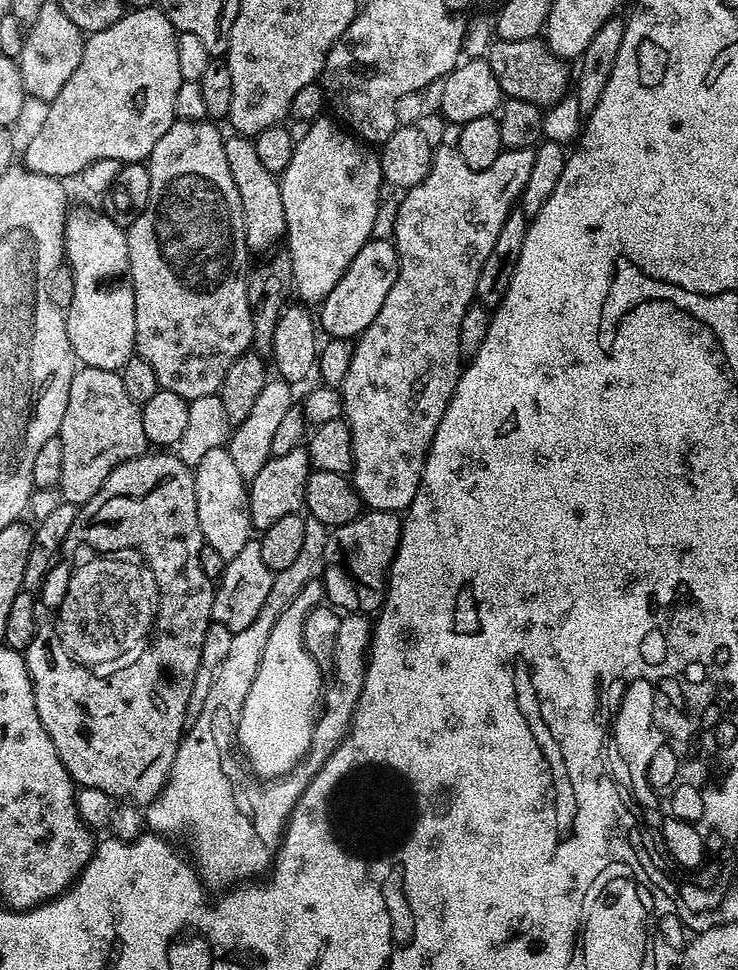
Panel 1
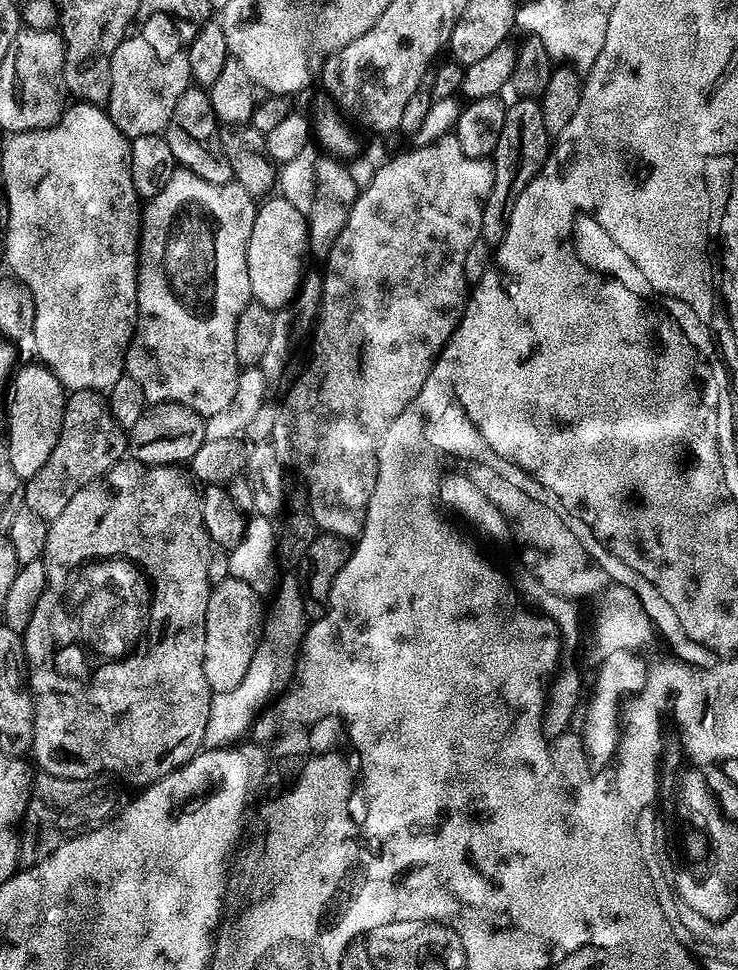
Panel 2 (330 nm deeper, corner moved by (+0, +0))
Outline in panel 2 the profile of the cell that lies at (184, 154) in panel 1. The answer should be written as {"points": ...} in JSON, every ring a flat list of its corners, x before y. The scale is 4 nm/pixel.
{"points":[[177,167,176,171,170,174,166,186,162,186,162,190,158,190,158,194,154,194,152,199,143,205,140,218,140,251,136,257,136,328,132,331,132,341,128,344,128,352,124,356,124,371,142,386,142,393,149,405,190,406,190,410,207,418,218,414,233,400,242,371,234,354,234,329,238,327,238,314,242,314,242,310,246,310,246,306,253,303,250,270,246,270,246,246,250,242,250,230,254,230,257,207,254,197,242,190,242,186,235,180,225,184,206,182,206,178,198,178,198,174,181,167]]}

